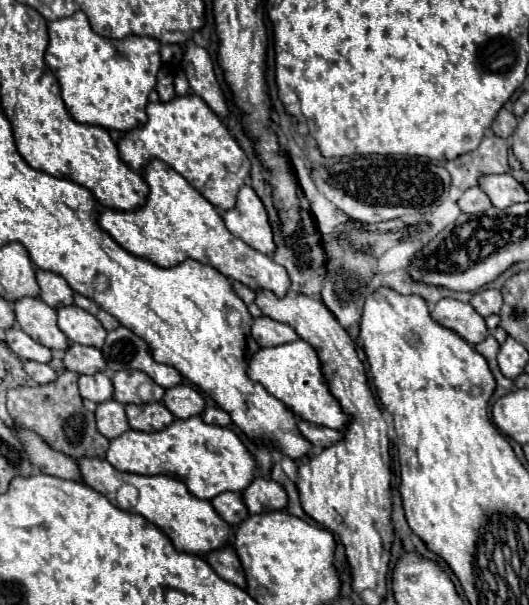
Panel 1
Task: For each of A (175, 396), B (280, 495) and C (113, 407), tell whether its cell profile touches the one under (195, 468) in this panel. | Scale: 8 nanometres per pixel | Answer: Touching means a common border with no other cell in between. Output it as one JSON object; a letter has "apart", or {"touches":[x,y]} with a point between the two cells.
{"A":{"touches":[189,417]},"B":{"touches":[249,484]},"C":{"touches":[120,434]}}

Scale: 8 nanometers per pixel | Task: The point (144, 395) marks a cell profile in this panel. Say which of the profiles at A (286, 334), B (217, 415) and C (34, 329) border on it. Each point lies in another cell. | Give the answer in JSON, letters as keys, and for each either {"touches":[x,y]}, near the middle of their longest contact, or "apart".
{"A":"apart","B":"apart","C":"apart"}

